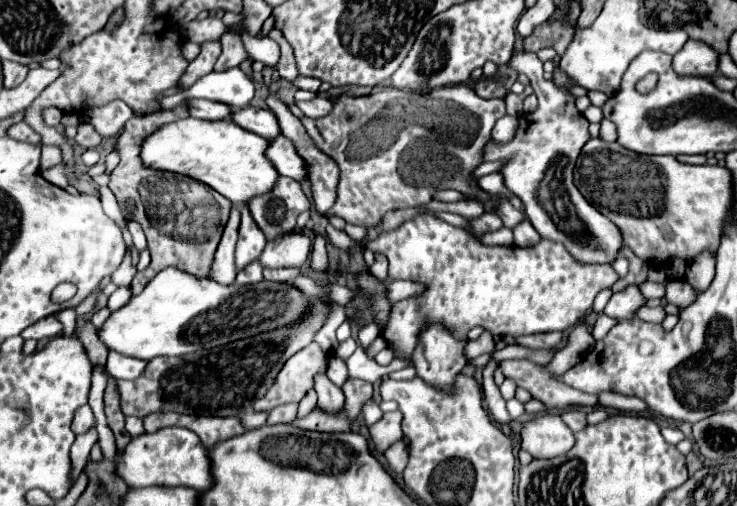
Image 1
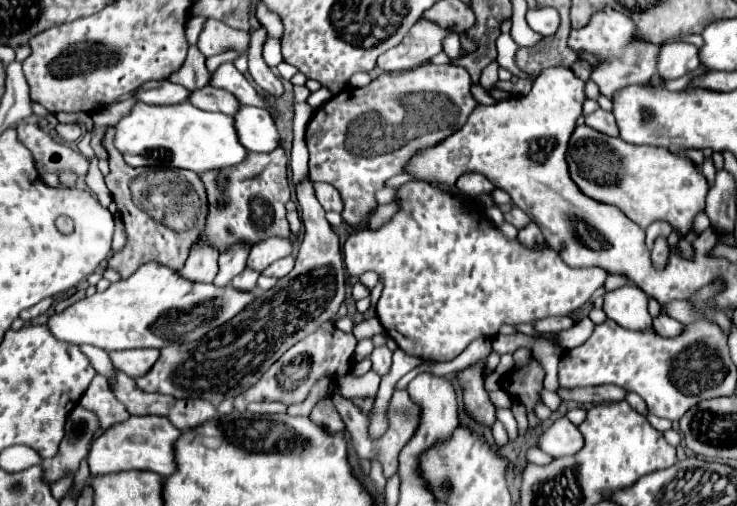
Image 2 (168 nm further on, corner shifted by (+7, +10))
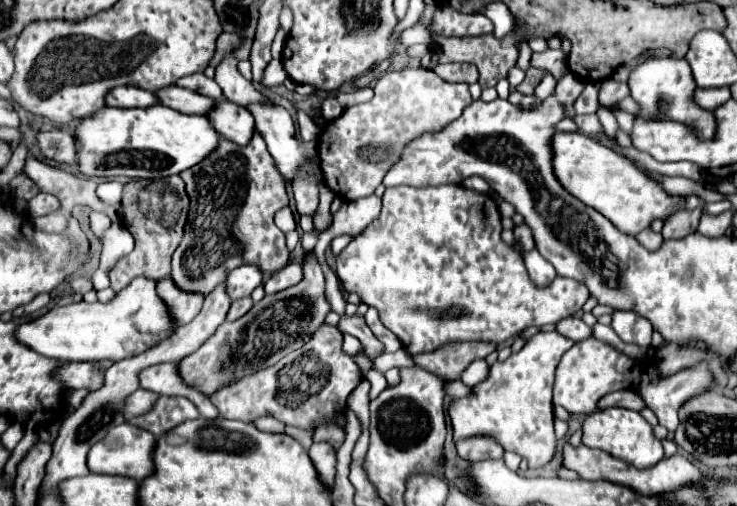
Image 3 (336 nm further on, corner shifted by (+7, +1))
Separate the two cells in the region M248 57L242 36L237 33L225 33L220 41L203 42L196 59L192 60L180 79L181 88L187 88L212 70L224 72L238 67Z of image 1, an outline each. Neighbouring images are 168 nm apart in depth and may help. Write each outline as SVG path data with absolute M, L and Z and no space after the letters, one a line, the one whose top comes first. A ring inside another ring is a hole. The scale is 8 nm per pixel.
M227 32L220 38L220 43L222 43L222 53L214 65L216 72L231 70L249 58L241 35Z
M218 40L207 41L201 44L201 50L196 59L192 60L186 68L185 74L180 79L181 88L187 88L206 74L214 71L218 57L222 53L222 43Z

